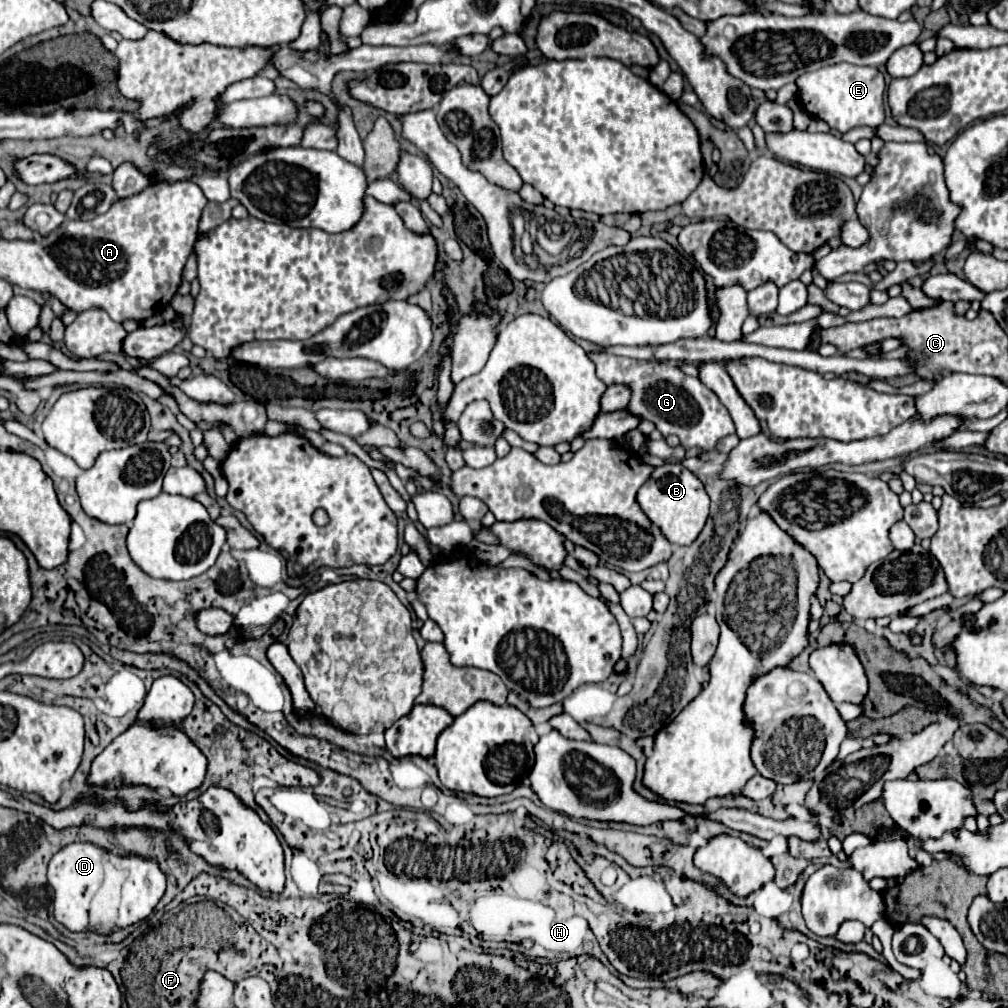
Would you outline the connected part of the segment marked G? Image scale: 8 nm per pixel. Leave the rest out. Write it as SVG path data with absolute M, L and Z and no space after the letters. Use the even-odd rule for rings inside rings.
M589 353L589 357L595 361L597 375L605 385L625 383L631 387L633 395L627 405L631 413L647 421L653 421L655 427L663 433L663 437L671 433L677 435L685 449L701 447L711 451L715 449L719 439L735 433L733 419L727 413L725 405L719 401L719 397L697 377L685 375L679 367L657 361L637 361L629 357L617 357L611 353Z

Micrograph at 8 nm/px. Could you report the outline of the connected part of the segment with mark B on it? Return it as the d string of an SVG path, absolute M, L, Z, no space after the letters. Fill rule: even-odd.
M661 465L655 469L655 473L649 477L649 481L639 489L637 501L643 509L643 513L661 527L663 535L675 543L675 545L691 545L701 529L705 527L705 521L709 517L709 497L703 487L703 483L685 469L683 465Z

